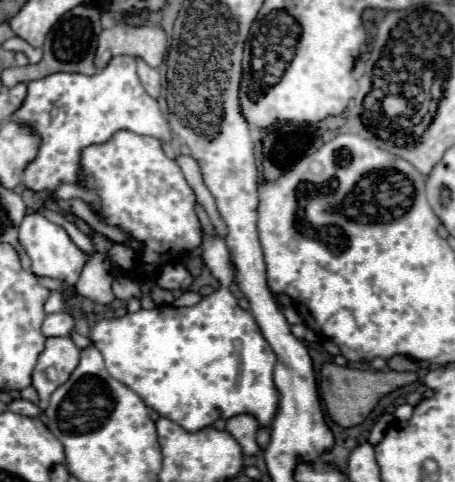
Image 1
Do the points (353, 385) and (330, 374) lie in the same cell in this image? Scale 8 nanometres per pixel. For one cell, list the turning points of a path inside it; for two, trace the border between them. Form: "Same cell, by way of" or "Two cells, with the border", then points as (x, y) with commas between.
Same cell, by way of (343, 387)

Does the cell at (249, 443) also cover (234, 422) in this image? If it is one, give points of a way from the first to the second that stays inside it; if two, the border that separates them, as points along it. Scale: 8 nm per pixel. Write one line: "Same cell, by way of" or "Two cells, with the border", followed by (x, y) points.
Same cell, by way of (250, 434)

